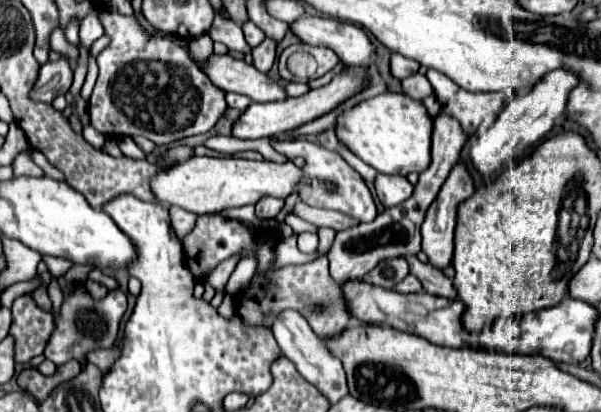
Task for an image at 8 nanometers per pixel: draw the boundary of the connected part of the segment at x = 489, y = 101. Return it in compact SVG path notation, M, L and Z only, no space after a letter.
M427 70L427 80L431 82L437 100L443 104L441 112L455 114L469 136L479 128L485 116L499 114L505 108L505 94L467 92L461 86L455 86L451 78L435 70Z

